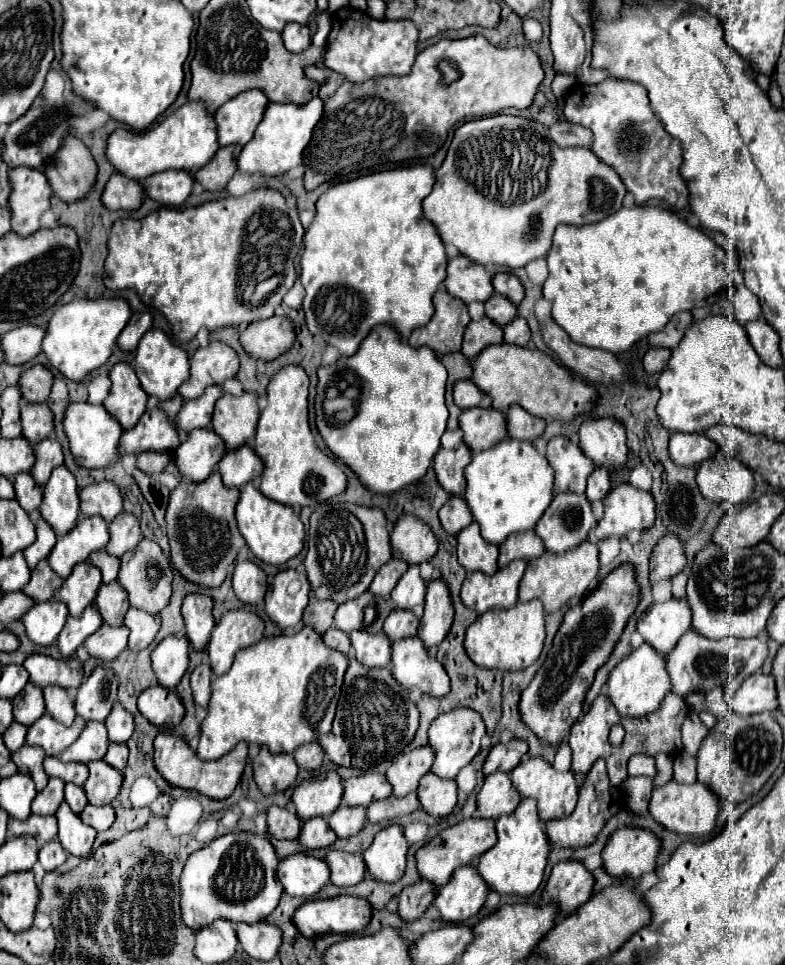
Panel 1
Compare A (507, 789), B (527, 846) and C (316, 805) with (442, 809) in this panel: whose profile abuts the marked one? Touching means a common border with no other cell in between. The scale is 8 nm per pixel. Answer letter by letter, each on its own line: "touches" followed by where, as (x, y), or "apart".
A: apart
B: apart
C: apart

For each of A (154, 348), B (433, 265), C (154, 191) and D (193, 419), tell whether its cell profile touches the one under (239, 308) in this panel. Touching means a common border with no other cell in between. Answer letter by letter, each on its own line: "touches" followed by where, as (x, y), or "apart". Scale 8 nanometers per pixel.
A: touches (173, 339)
B: touches (298, 268)
C: touches (172, 206)
D: apart

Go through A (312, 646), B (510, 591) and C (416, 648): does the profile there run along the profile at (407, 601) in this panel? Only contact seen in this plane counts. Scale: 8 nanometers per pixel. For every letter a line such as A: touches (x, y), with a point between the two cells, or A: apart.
A: apart
B: apart
C: apart

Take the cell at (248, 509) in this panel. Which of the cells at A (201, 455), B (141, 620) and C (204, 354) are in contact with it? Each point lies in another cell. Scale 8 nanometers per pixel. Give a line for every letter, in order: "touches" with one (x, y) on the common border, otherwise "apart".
A: apart
B: apart
C: apart

